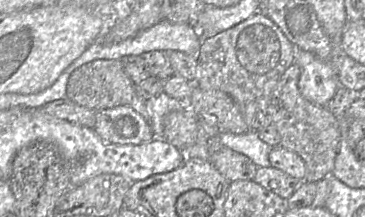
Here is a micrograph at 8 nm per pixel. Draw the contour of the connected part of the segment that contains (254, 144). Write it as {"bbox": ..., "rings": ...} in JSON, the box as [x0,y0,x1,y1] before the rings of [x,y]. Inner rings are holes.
{"bbox":[218,130,273,167],"rings":[[[249,130],[243,134],[218,133],[218,139],[226,147],[247,156],[257,167],[271,166],[268,154],[273,147],[262,141],[256,131]]]}

